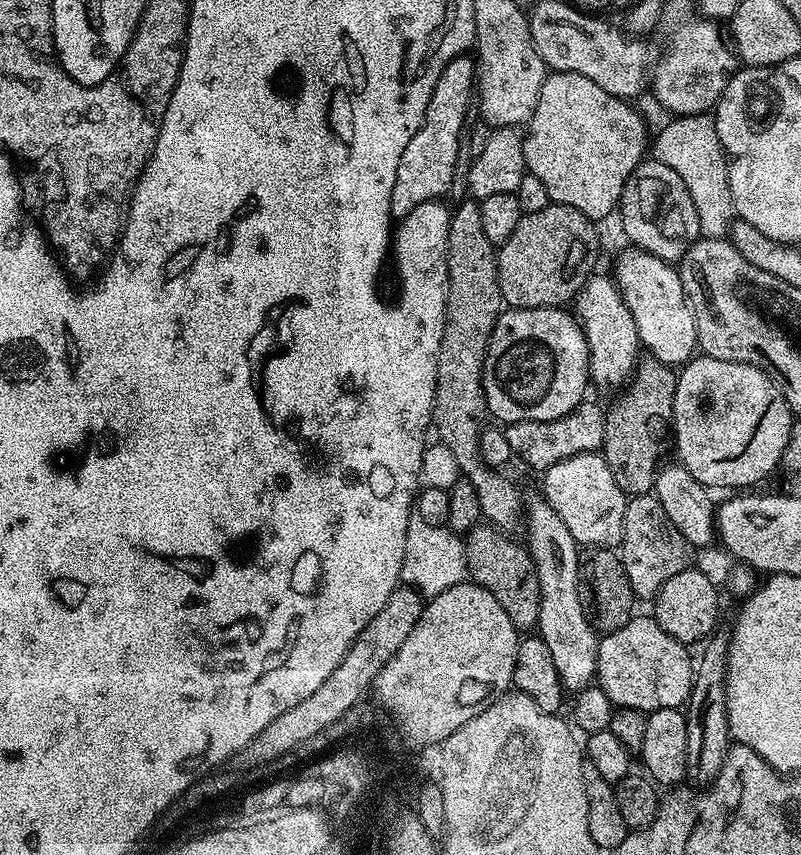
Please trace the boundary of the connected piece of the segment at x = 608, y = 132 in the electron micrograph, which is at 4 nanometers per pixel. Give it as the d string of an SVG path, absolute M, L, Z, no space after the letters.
M549 71L545 75L538 94L538 106L534 106L534 114L523 137L527 175L539 178L546 185L546 194L550 194L553 204L574 206L574 210L582 210L582 214L593 222L601 222L617 211L630 174L634 174L650 148L649 128L627 99L606 94L598 82L590 82L590 78L582 78L582 74L573 72Z

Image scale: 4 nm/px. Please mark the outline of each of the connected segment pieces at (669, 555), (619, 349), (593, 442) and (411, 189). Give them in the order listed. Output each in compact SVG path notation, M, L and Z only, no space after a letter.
M649 494L629 499L624 515L624 533L622 542L618 546L618 555L621 562L624 563L626 578L630 578L630 586L634 590L634 594L641 601L651 601L662 590L662 586L666 586L666 582L670 582L670 578L674 578L674 574L682 574L682 570L686 570L693 563L694 549L690 542L686 542L686 538L682 538L678 526L674 526L674 522L670 522L666 510L662 510L662 502L658 502L655 495Z
M593 275L584 283L584 288L574 301L574 315L588 344L591 383L624 386L631 381L635 373L642 345L638 338L638 330L634 326L634 314L630 314L620 293L620 287L611 275L600 275Z
M588 398L562 418L523 420L517 424L507 425L504 428L506 442L510 442L510 450L517 461L521 460L532 468L543 470L554 466L554 462L562 462L578 454L599 453L604 446L605 415L605 409L600 409L591 398Z
M455 56L438 76L434 91L427 103L422 126L415 132L399 160L395 175L394 190L391 191L391 216L399 222L410 214L414 202L443 199L454 180L454 170L462 152L464 122L468 106L474 100L478 70L473 57Z

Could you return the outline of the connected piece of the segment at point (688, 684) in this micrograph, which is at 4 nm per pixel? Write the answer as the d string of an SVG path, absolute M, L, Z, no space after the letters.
M633 615L630 622L626 622L626 626L622 626L613 632L603 633L598 640L598 662L596 663L596 680L598 686L606 694L606 698L610 698L616 708L633 708L634 710L642 710L645 714L654 710L662 710L663 708L679 708L683 709L688 703L688 697L692 694L692 678L694 675L693 657L688 657L689 649L674 638L670 638L670 634L666 634L666 630L662 630L662 626L658 626L658 622L651 616Z

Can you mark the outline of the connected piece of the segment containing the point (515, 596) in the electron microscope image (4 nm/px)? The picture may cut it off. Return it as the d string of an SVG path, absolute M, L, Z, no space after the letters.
M481 522L464 540L471 583L482 586L502 602L502 610L518 630L532 630L540 623L540 587L532 556L523 543L515 544L509 533Z

